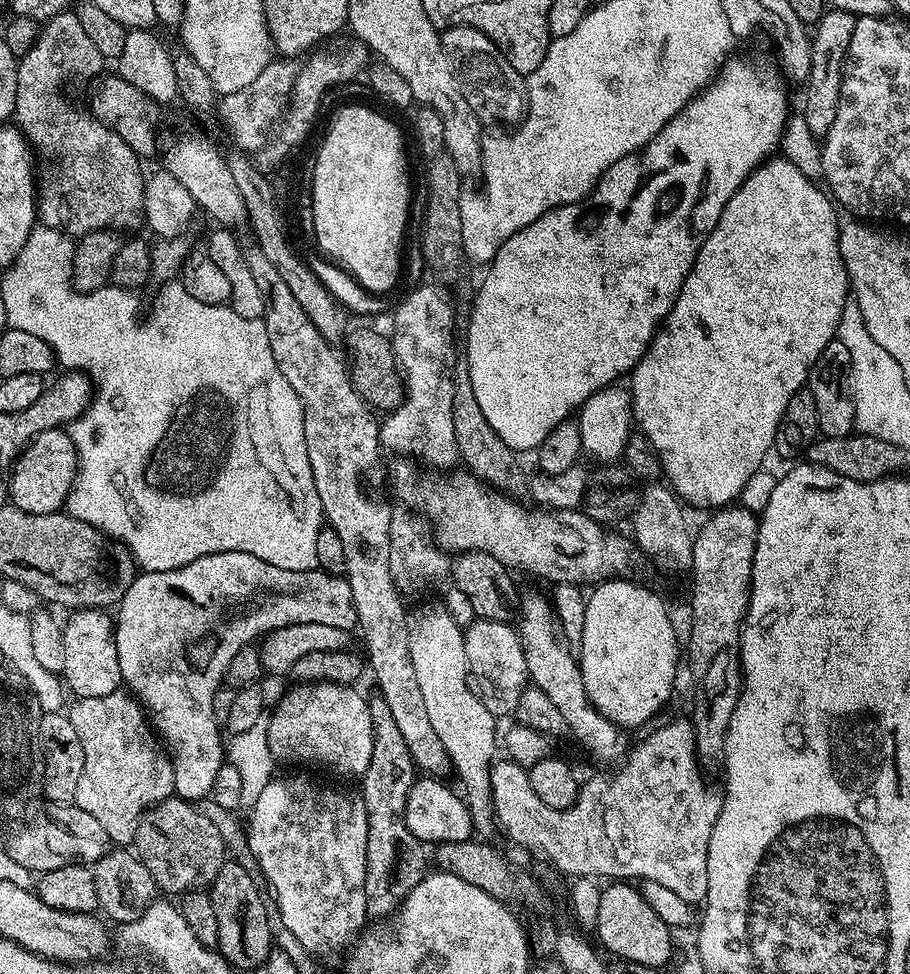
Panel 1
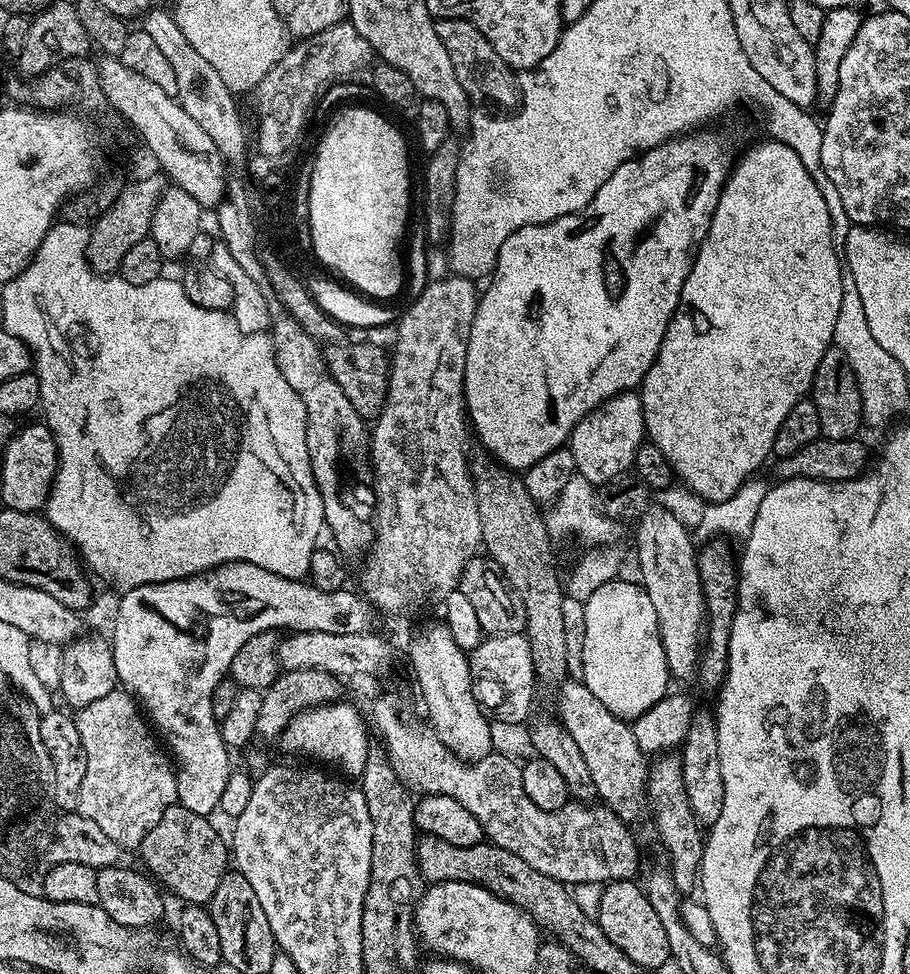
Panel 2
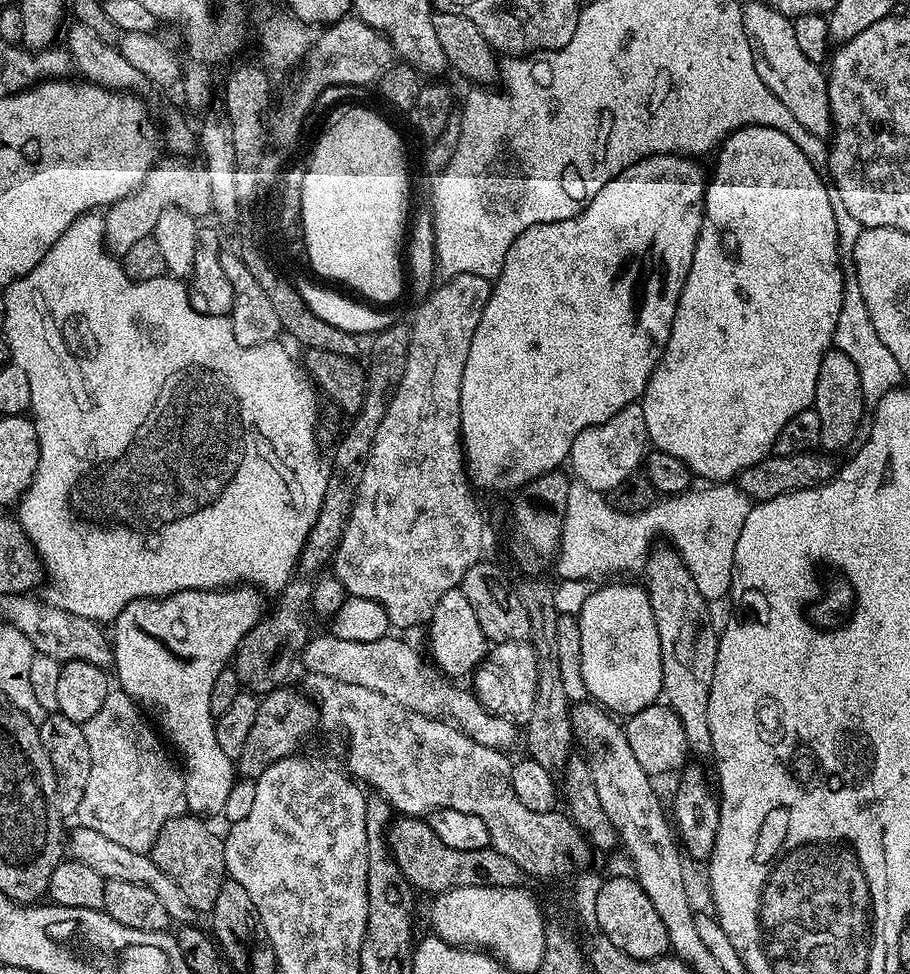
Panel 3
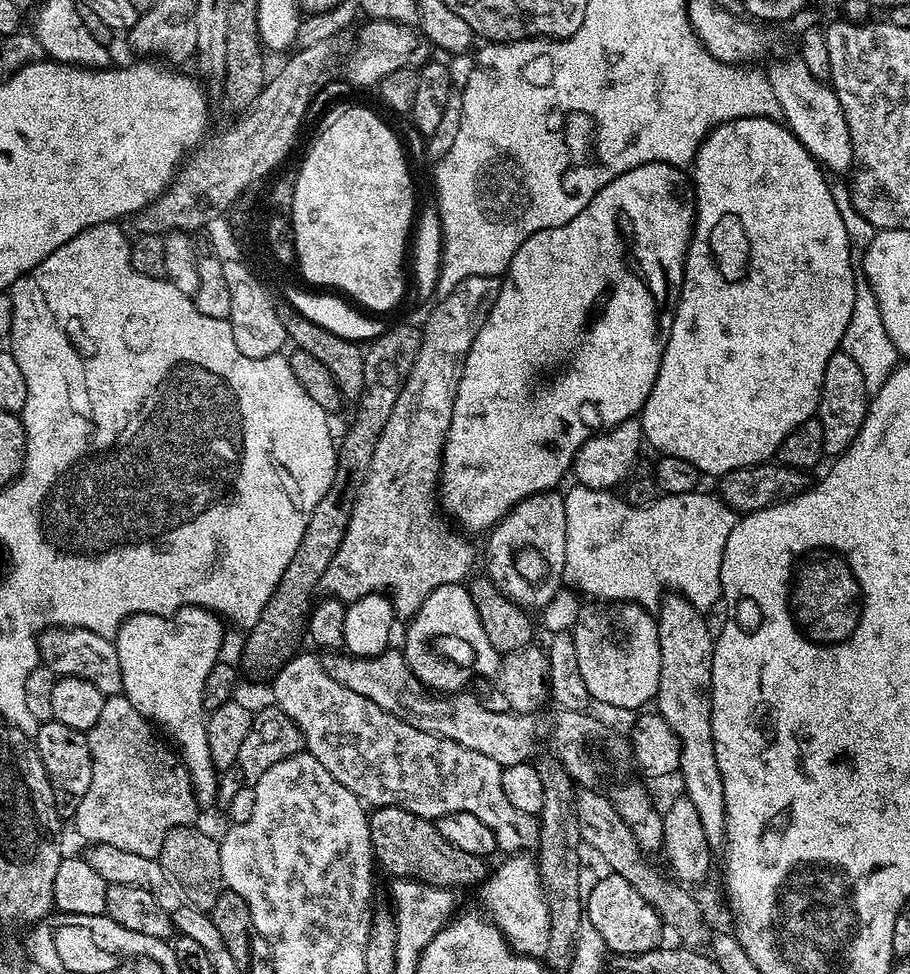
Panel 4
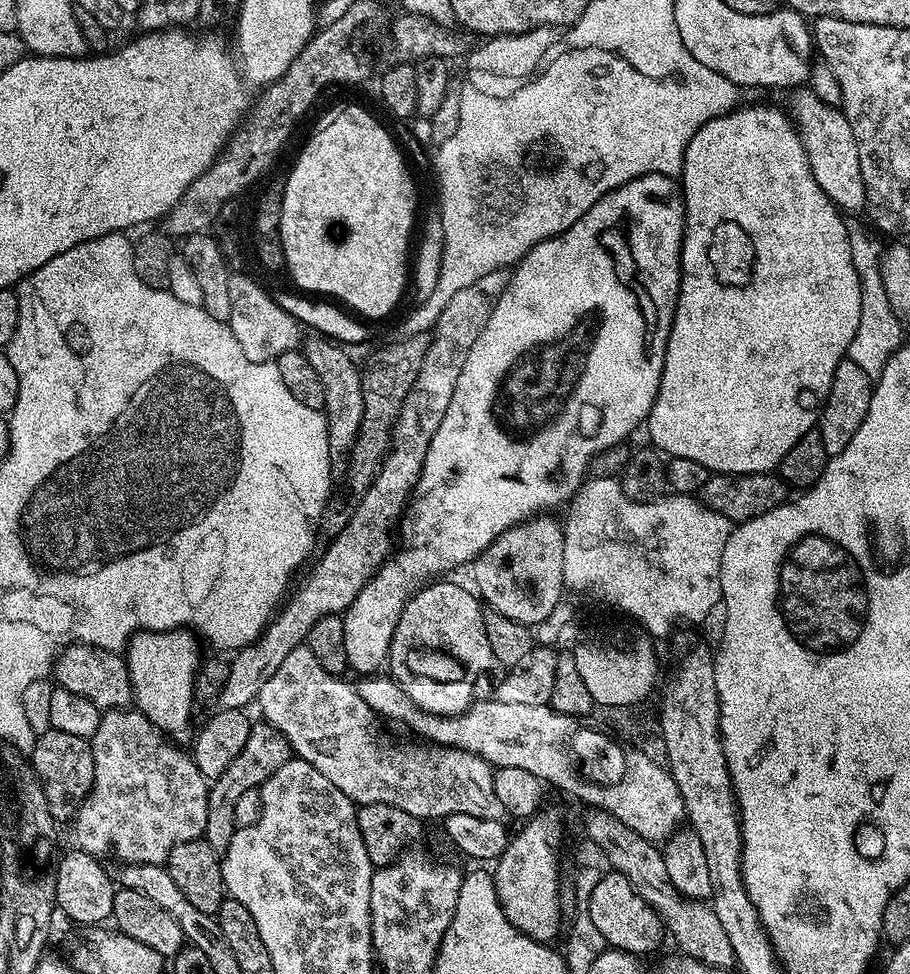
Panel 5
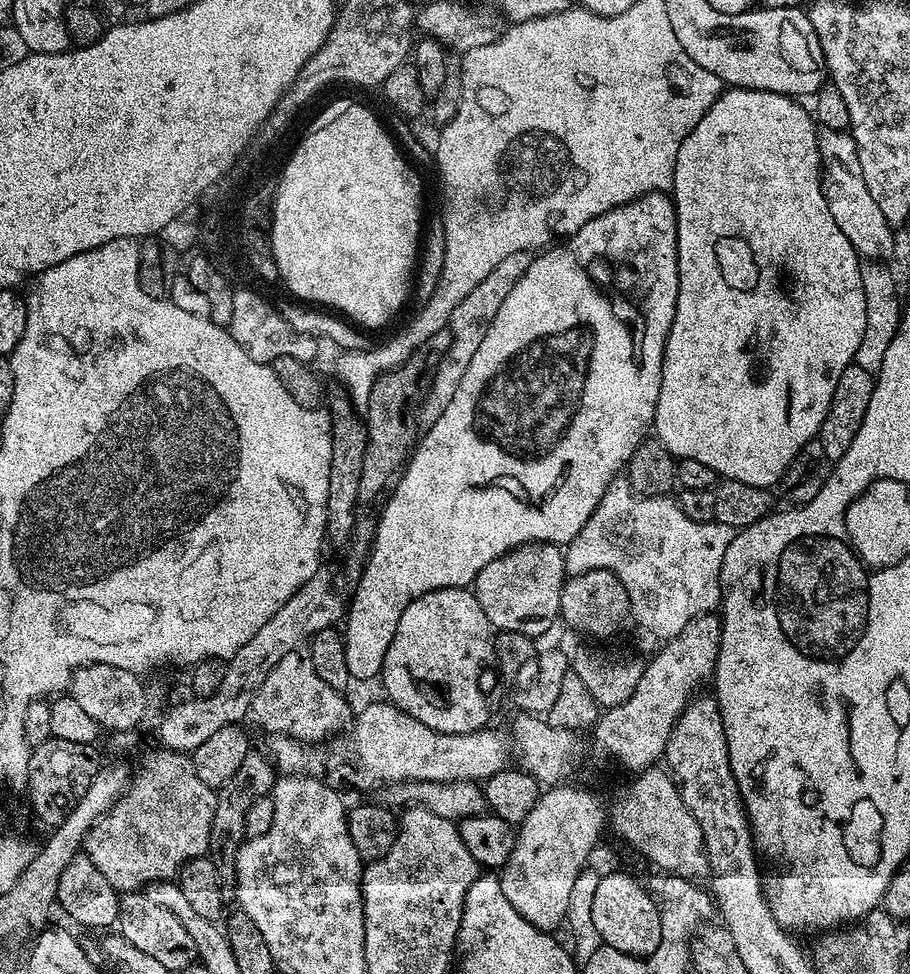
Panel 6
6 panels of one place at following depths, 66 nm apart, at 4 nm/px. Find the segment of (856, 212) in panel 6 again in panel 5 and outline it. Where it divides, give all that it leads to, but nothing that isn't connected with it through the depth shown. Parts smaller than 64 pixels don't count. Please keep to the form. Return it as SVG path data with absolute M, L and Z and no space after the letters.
M807 86L795 89L791 96L790 119L796 125L800 133L800 140L804 143L810 170L814 174L814 182L822 186L826 198L830 198L841 213L863 213L866 208L866 186L862 182L862 162L858 162L858 142L854 142L854 130L850 130L850 122L844 116L843 111L822 102L822 98L818 98L818 94L814 94Z

